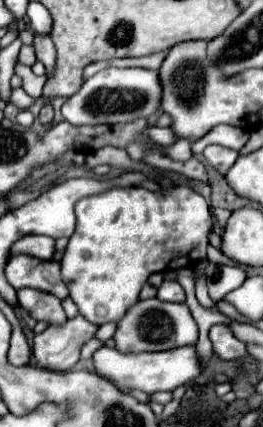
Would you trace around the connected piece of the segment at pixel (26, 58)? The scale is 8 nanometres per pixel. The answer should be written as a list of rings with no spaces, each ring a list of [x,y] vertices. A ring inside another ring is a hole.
[[[23,45],[18,56],[18,63],[32,66],[36,61],[36,54],[33,45]]]

